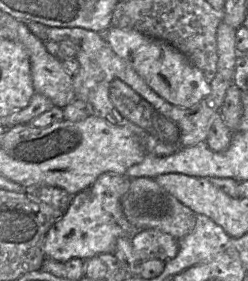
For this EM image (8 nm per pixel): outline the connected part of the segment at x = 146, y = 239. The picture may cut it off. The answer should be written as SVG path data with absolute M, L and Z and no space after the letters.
M158 229L138 230L130 237L130 241L139 263L149 259L166 262L179 251L179 240Z

